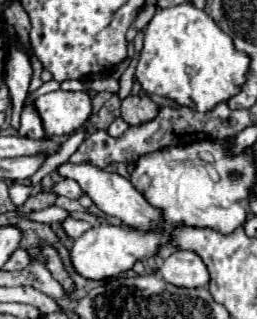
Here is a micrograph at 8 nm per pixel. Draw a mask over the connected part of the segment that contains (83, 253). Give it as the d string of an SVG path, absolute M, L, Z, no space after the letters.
M98 225L78 237L70 249L70 259L74 269L86 279L108 279L118 273L132 269L132 265L148 255L154 255L160 245L164 245L164 237L158 233L142 233L134 229L114 227L114 225Z

